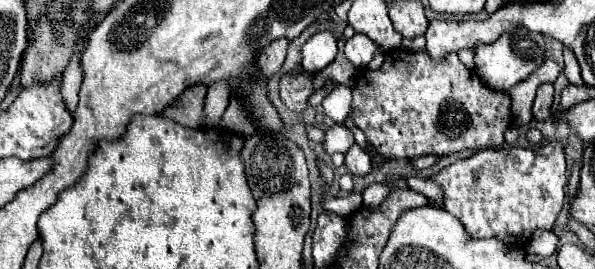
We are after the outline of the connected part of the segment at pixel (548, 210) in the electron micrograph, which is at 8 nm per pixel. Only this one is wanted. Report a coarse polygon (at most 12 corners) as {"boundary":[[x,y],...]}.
{"boundary":[[478,150],[432,176],[474,238],[522,248],[564,206],[566,156]]}

